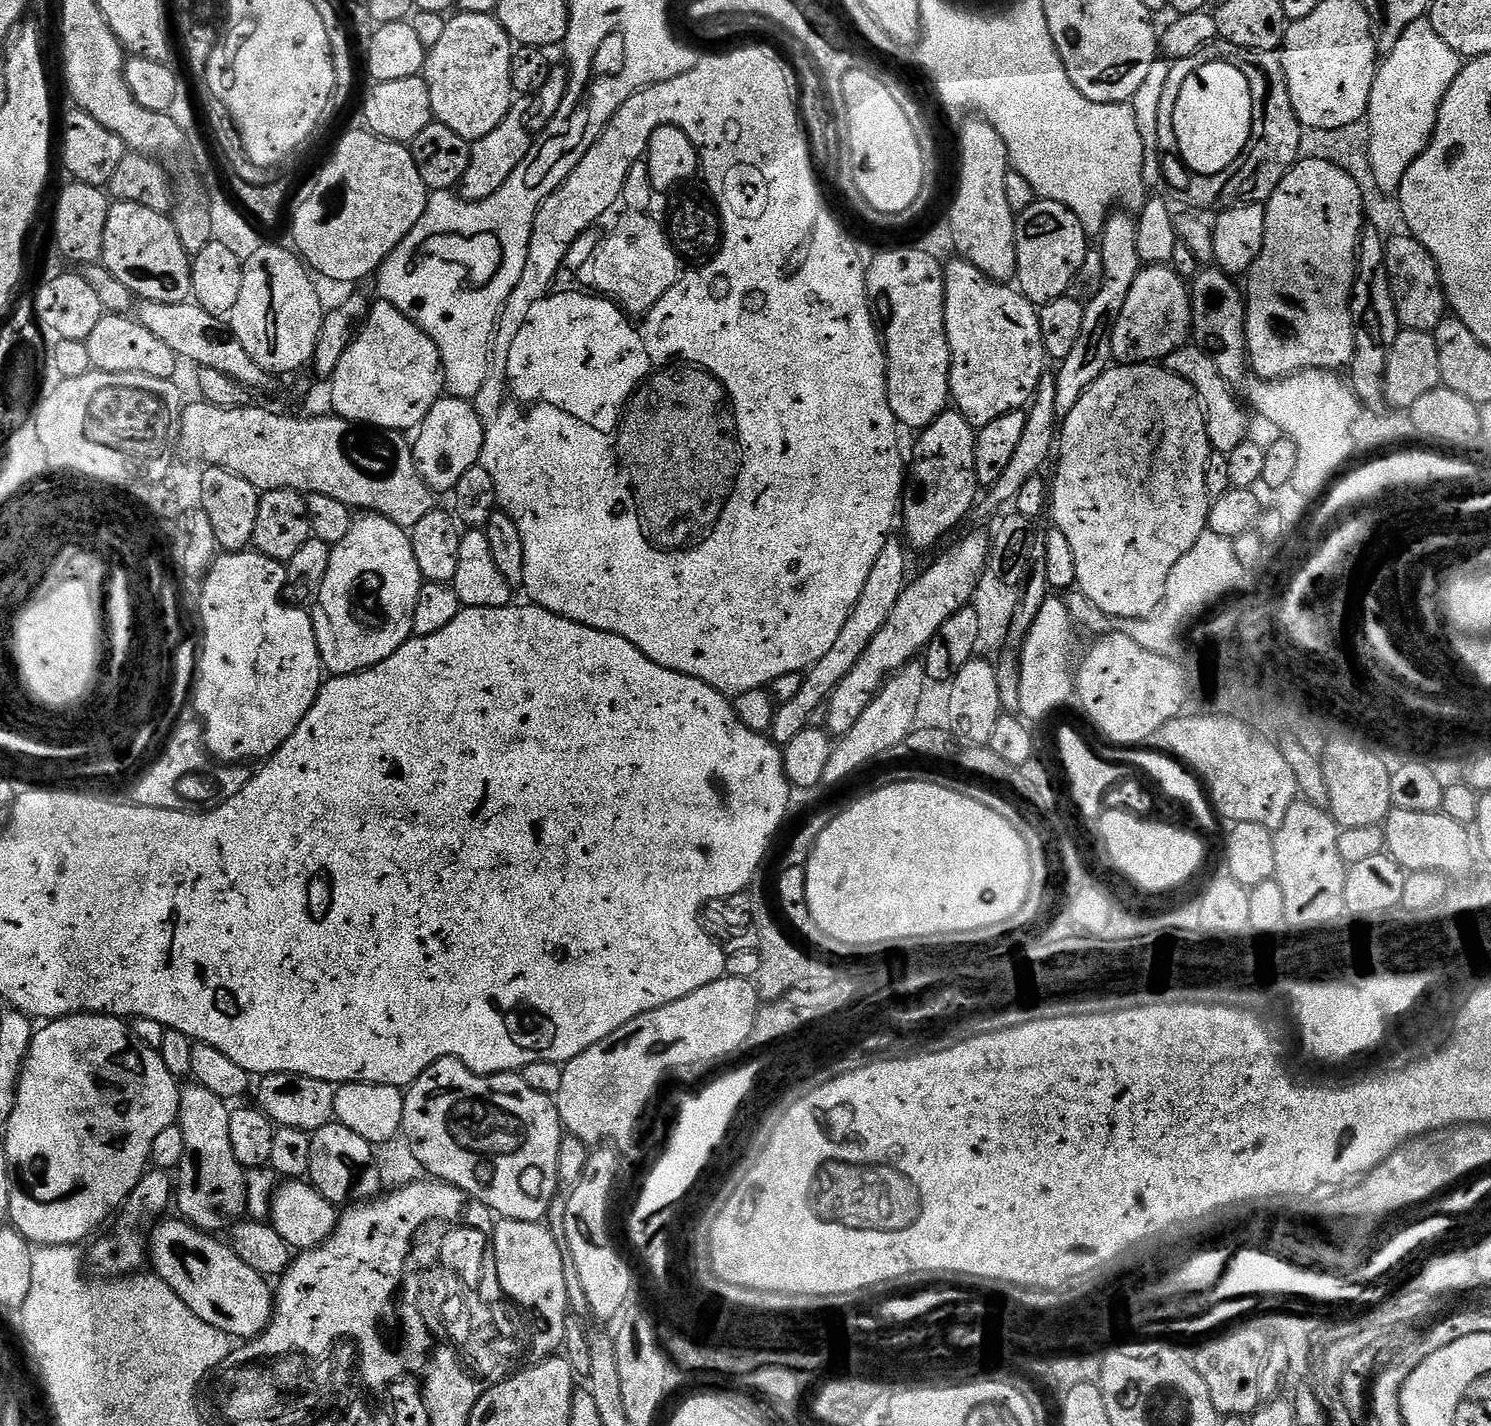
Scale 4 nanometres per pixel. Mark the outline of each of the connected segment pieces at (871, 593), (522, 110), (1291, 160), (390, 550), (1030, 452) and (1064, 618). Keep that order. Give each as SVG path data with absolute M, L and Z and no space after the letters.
M896 534L889 536L881 554L878 554L877 561L874 562L873 569L870 570L870 575L859 594L859 600L855 603L854 610L851 611L849 618L846 620L846 625L842 626L842 631L838 634L837 641L830 646L830 651L825 657L809 668L804 676L802 689L798 690L798 694L794 694L794 698L790 702L777 707L774 722L769 732L774 744L778 746L786 745L793 741L802 729L809 727L808 722L811 713L822 706L832 695L838 682L853 669L858 662L858 658L865 653L866 647L885 624L908 580L908 577L906 577L905 553L907 554L907 551L903 539Z
M513 99L512 109L508 111L506 118L502 118L498 130L490 130L486 138L472 144L470 166L458 185L458 194L462 199L478 201L490 198L506 182L506 178L510 178L510 174L518 170L522 158L530 154L534 143L533 133L528 131L528 111L531 109L531 99Z
M1213 42L1207 44L1202 50L1198 50L1200 56L1196 55L1196 64L1206 66L1204 60L1214 62L1212 56L1227 64L1244 64L1244 68L1253 67L1253 71L1260 74L1264 79L1264 87L1268 93L1264 96L1264 104L1256 104L1256 116L1264 116L1264 120L1258 121L1256 132L1256 148L1252 148L1252 172L1248 172L1248 178L1236 180L1231 190L1224 192L1222 200L1225 205L1232 206L1237 202L1246 204L1264 204L1270 198L1270 194L1282 182L1282 178L1290 171L1297 160L1301 159L1300 143L1302 142L1302 125L1294 114L1294 102L1290 102L1290 90L1284 77L1284 67L1279 55L1264 54L1257 55L1255 52L1246 52L1244 49L1225 44Z
M357 515L350 526L350 534L346 534L342 542L331 545L331 550L326 578L310 615L321 665L332 676L349 676L381 664L410 639L422 577L414 558L411 535L385 516Z
M1045 374L1040 379L1040 384L1036 388L1036 394L1032 398L1032 403L1027 409L1026 430L1022 430L1022 439L1018 442L1018 447L1014 450L1014 458L1010 458L1010 466L1006 466L1002 478L994 482L987 489L988 497L983 497L982 508L988 512L996 512L1003 504L1011 505L1016 499L1018 490L1022 490L1022 485L1029 478L1034 478L1042 468L1049 463L1048 455L1053 455L1054 445L1058 440L1058 417L1054 410L1056 401L1056 378L1055 375Z
M1048 598L1045 601L1038 612L1038 616L1034 619L1034 624L1030 626L1028 635L1022 641L1024 649L1018 654L1021 674L1021 713L1029 721L1040 720L1043 716L1050 715L1055 708L1062 707L1068 699L1071 701L1074 696L1074 660L1072 664L1072 632L1074 633L1074 625L1072 609L1065 601L1063 604L1060 600L1063 599Z

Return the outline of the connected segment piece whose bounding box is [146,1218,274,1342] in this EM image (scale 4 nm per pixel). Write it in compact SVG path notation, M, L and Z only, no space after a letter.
M183 1218L168 1219L161 1219L146 1236L146 1252L154 1275L166 1282L202 1322L210 1322L214 1330L222 1330L240 1342L261 1336L272 1321L274 1292L269 1281L260 1276L258 1270L250 1270L250 1266L234 1254L231 1243L224 1241L223 1244L216 1240L220 1238L201 1231Z

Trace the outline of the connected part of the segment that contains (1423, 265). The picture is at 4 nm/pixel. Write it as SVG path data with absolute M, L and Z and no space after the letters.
M1413 235L1406 238L1387 238L1384 249L1390 290L1401 325L1410 330L1435 333L1436 327L1446 319L1450 305L1444 292L1444 284L1440 280L1440 271L1430 250L1426 250L1426 246Z

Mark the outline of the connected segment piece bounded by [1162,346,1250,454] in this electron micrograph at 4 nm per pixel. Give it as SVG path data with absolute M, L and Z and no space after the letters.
M1185 346L1174 350L1165 360L1162 366L1167 372L1172 372L1178 378L1182 378L1196 391L1196 399L1200 407L1204 409L1204 420L1206 421L1206 434L1211 451L1233 452L1238 446L1242 446L1244 440L1249 439L1248 416L1240 405L1240 400L1235 396L1233 385L1218 374L1218 366L1214 366L1214 358L1195 346Z

